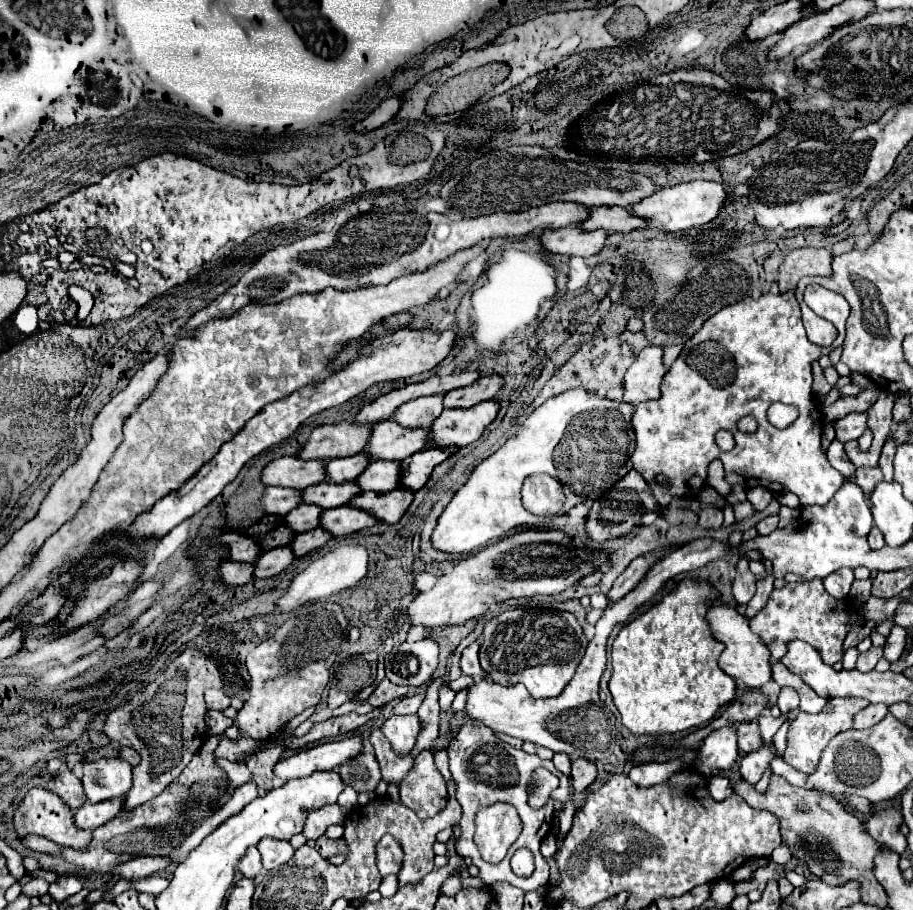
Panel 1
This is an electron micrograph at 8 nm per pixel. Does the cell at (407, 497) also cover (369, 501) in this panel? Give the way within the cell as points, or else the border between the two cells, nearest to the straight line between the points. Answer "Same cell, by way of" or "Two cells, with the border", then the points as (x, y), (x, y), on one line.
Same cell, by way of (389, 501)

